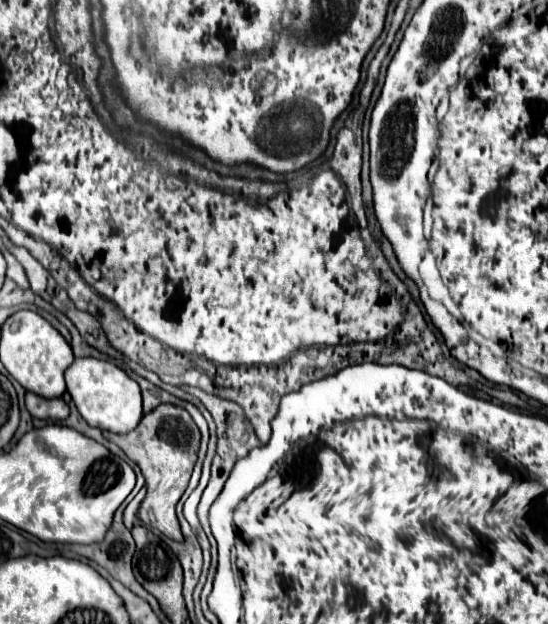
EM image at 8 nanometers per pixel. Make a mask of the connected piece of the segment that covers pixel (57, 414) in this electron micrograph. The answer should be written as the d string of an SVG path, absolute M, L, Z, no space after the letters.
M27 393L25 405L27 405L29 413L37 419L63 421L69 417L69 405L63 399L45 399L35 393Z

